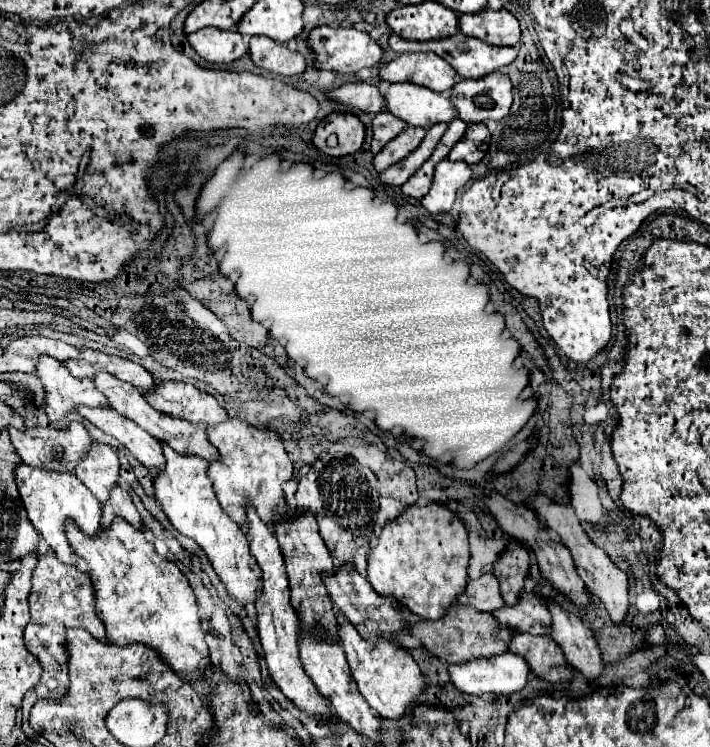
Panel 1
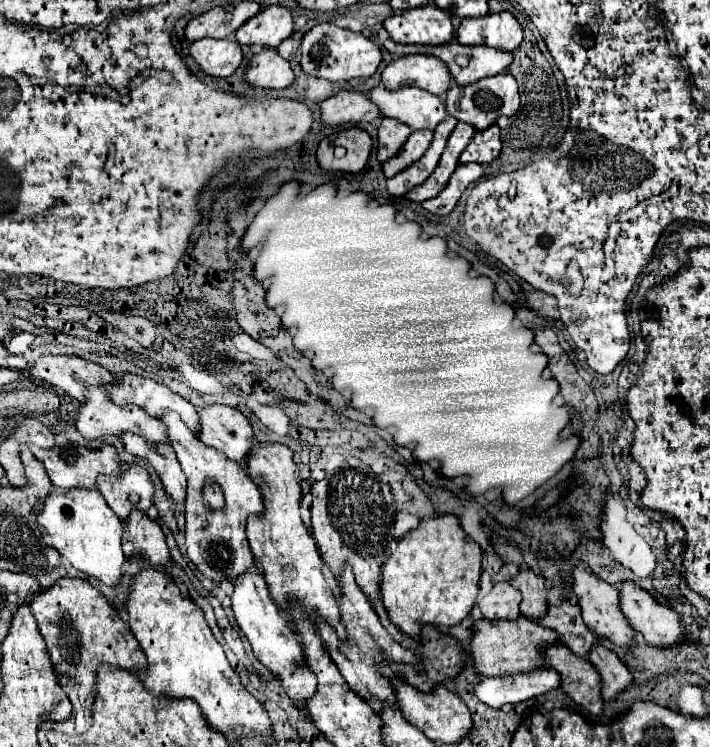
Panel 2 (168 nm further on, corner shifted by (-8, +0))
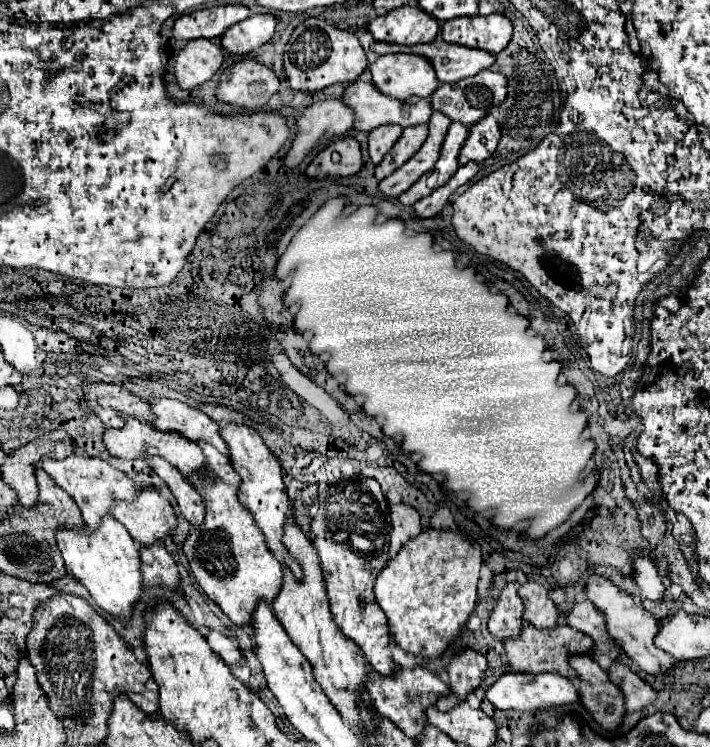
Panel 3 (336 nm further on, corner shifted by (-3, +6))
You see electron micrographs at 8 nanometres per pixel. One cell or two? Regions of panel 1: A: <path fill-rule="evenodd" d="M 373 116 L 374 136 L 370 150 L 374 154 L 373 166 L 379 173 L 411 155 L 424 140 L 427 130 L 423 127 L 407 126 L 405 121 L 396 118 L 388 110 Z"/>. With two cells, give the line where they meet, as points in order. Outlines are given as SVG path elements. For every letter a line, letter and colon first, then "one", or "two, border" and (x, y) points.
A: two, border (406, 125), (390, 140), (374, 154)

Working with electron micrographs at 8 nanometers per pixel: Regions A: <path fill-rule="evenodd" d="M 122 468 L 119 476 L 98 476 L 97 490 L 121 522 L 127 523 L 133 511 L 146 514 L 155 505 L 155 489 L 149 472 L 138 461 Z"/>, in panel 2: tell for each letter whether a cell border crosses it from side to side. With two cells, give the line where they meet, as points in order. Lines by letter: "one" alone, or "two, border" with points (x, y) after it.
A: one

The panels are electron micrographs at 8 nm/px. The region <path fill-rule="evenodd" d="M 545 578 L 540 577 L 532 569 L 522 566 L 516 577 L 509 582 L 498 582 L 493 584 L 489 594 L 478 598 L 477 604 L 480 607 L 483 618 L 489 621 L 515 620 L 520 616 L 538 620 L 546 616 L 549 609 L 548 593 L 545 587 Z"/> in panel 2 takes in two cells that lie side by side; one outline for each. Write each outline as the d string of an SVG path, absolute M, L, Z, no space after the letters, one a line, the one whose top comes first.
M522 566L516 577L509 582L521 593L521 616L538 620L546 616L549 609L548 593L545 578L540 577L532 569Z
M508 581L493 584L489 594L477 600L483 618L497 622L519 619L521 602L520 591Z

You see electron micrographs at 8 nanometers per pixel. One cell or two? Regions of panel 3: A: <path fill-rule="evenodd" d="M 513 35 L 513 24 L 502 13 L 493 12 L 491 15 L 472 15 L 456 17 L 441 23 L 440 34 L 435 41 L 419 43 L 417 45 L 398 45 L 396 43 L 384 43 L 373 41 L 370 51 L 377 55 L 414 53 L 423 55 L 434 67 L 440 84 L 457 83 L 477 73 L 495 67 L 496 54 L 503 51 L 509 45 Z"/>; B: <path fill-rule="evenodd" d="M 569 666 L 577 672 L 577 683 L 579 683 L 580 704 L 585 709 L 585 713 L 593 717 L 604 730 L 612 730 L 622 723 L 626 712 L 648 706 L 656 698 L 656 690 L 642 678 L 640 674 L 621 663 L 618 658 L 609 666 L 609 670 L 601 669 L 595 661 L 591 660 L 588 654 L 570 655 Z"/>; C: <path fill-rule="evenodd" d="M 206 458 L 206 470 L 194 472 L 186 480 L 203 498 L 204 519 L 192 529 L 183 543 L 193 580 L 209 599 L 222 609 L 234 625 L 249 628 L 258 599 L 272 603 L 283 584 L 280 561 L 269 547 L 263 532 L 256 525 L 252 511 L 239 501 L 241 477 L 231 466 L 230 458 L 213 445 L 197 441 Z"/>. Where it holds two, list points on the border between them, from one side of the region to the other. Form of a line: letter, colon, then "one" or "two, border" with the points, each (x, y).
A: two, border (439, 36), (448, 42), (468, 47), (483, 48), (495, 54)
B: two, border (606, 670), (608, 678), (621, 692), (626, 711)
C: one

